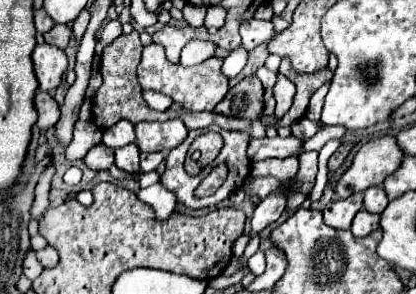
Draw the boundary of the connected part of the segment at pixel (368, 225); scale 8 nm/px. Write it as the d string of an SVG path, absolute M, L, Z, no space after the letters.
M359 210L353 224L351 224L351 232L359 238L371 234L375 228L379 226L379 216L377 214L371 214L367 210Z

